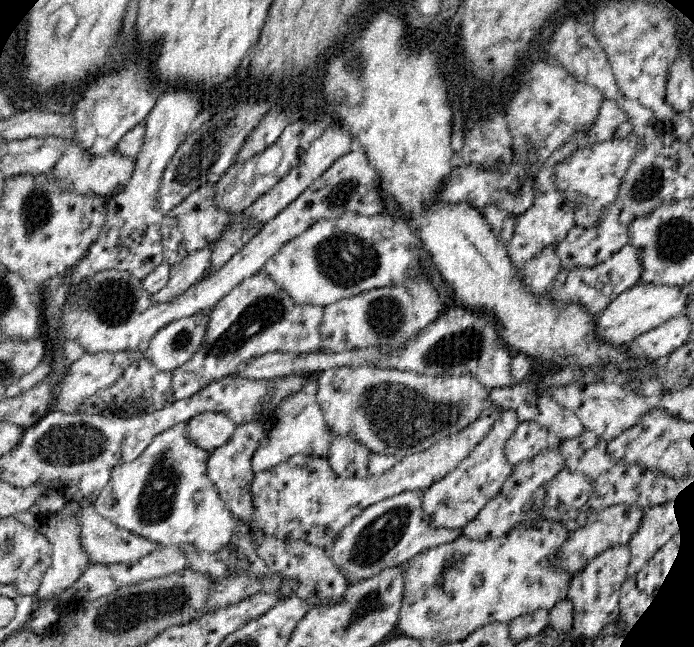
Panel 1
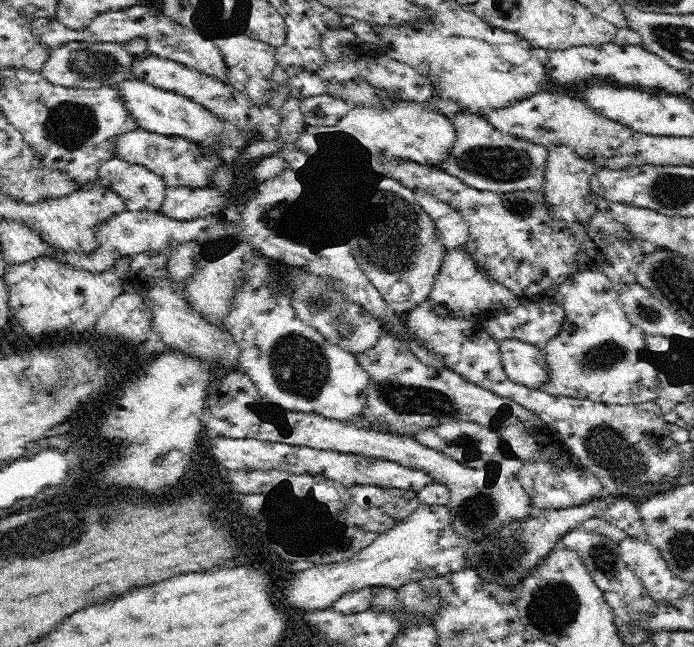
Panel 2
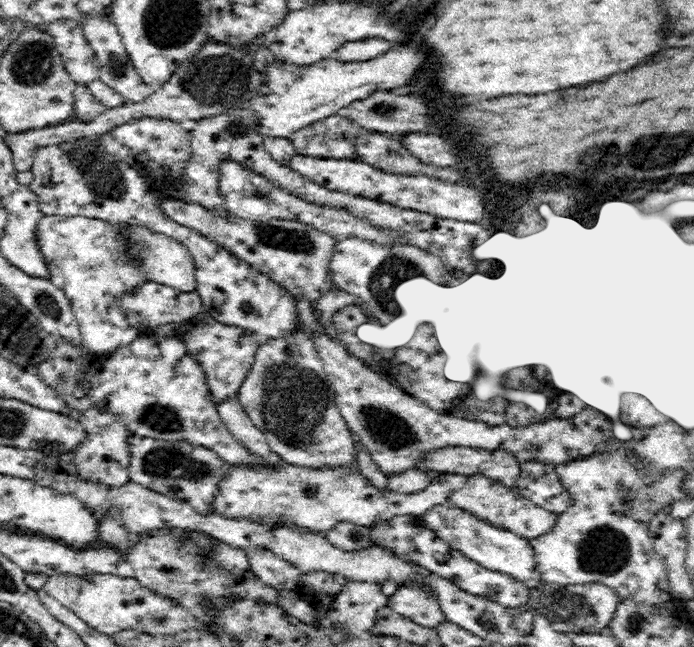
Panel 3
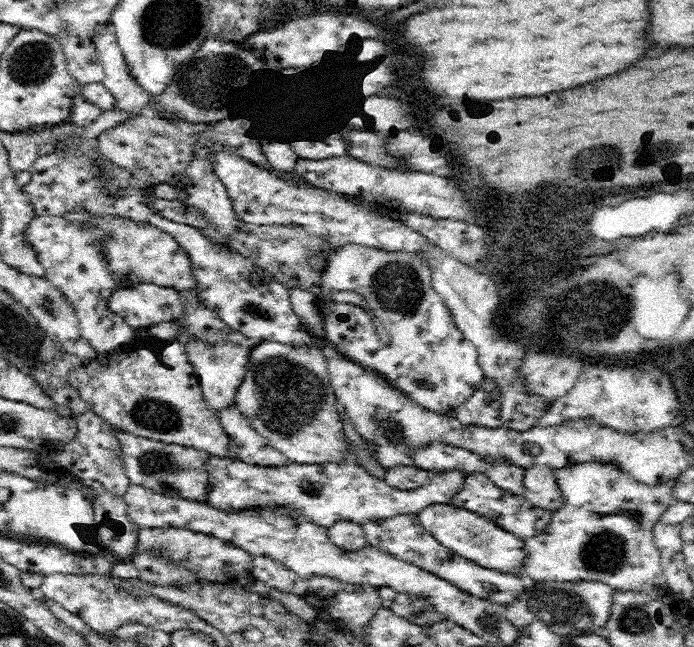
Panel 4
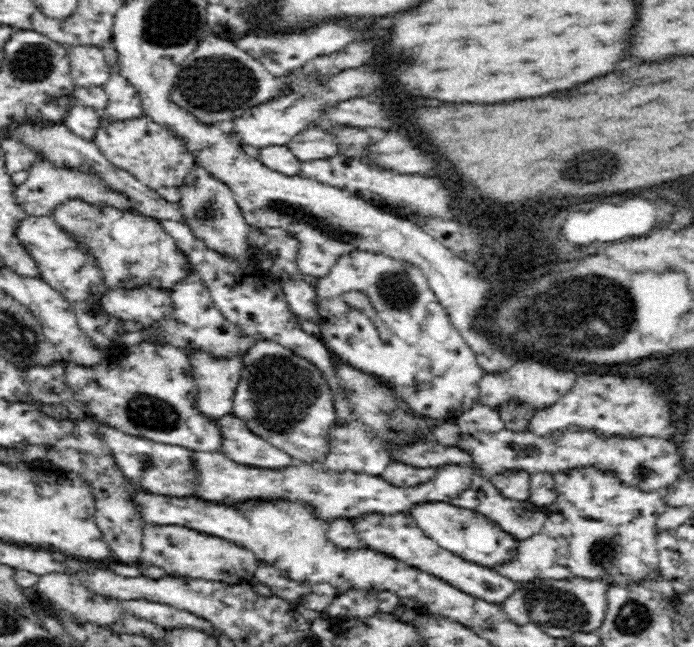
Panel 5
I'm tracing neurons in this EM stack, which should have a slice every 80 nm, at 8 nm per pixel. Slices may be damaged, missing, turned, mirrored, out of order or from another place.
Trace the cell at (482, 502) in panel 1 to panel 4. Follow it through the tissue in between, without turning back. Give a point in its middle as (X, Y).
(319, 495)

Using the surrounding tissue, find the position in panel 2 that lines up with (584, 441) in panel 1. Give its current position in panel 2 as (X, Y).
(285, 66)

